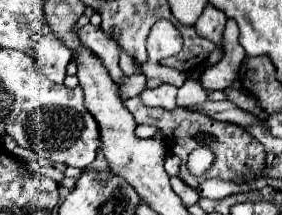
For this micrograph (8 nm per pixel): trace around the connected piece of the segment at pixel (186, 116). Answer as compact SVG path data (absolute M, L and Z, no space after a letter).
M139 98L125 100L125 106L129 108L129 112L133 114L137 124L151 124L151 126L161 128L161 132L165 132L167 148L173 154L177 154L181 160L179 178L192 189L197 188L197 184L202 178L195 178L187 170L187 154L197 146L209 146L215 152L215 162L213 162L211 170L205 174L205 178L221 178L221 180L229 180L235 184L247 184L261 176L261 168L265 164L265 152L263 152L263 146L259 146L259 142L245 128L241 128L237 124L213 120L211 116L199 114L189 108L175 108L175 110L147 108L147 106L143 106L143 102Z

